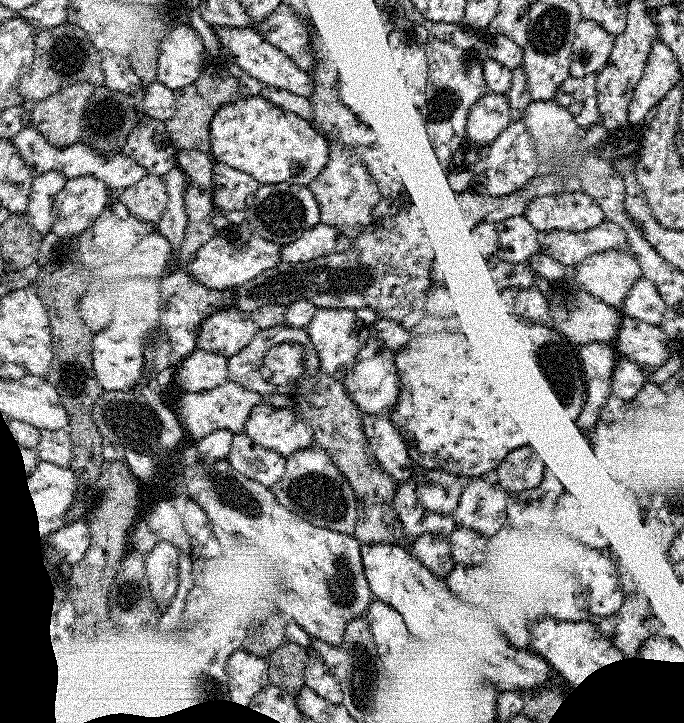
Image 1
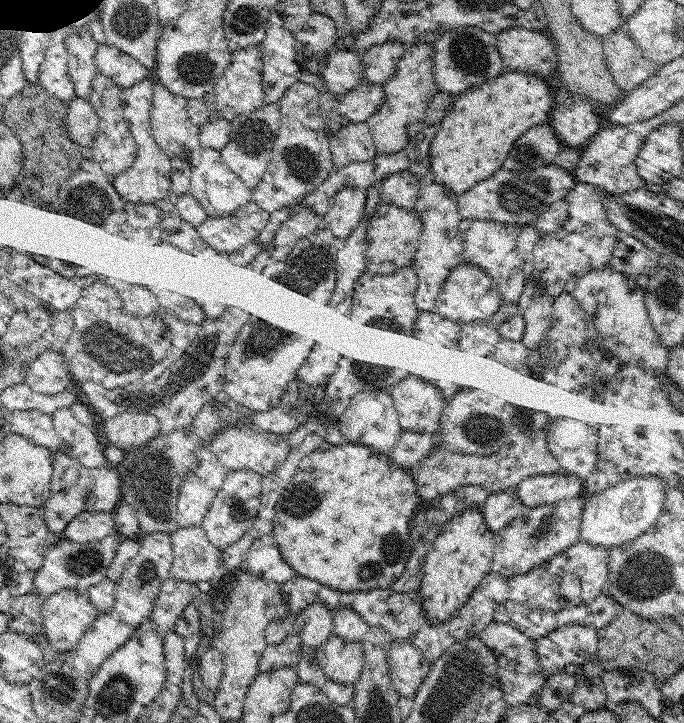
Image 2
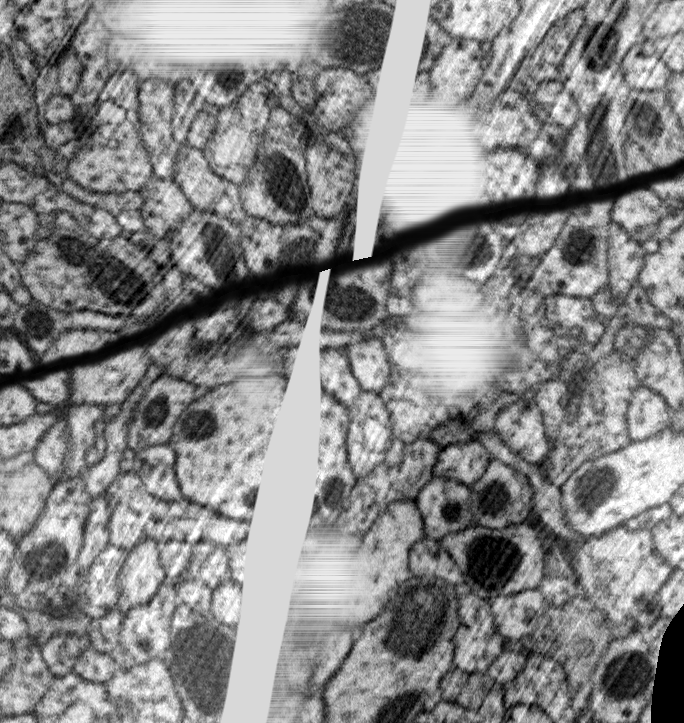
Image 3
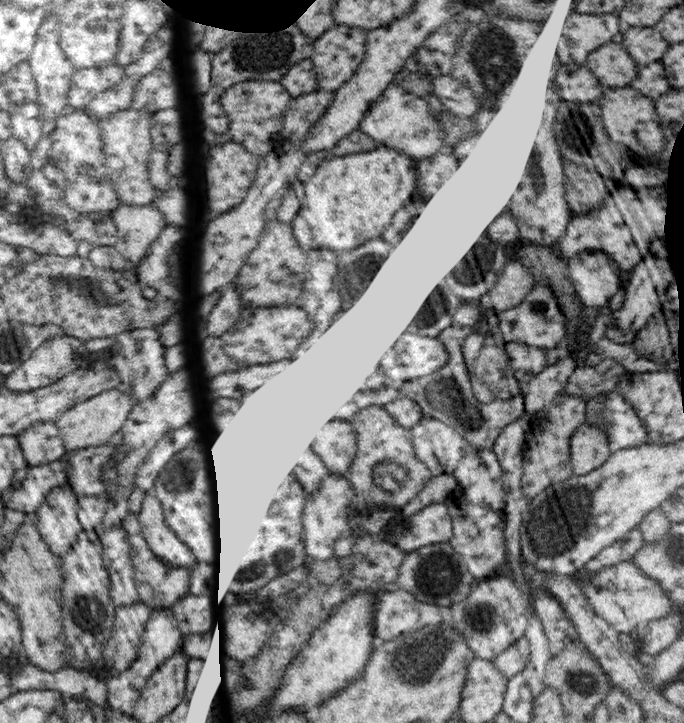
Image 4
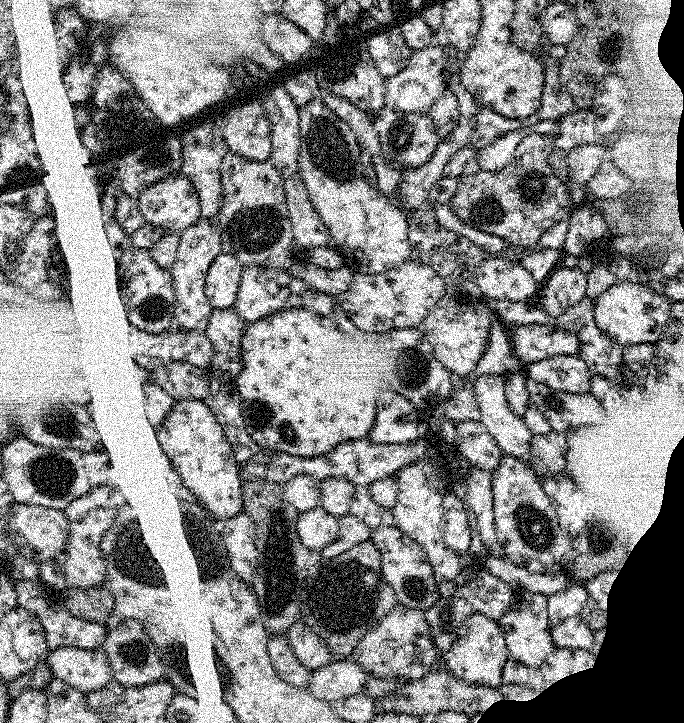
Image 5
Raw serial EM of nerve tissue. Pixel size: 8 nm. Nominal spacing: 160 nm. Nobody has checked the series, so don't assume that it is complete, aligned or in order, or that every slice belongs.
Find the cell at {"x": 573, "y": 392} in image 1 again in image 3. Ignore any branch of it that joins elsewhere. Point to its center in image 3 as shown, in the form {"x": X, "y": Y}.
{"x": 237, "y": 449}

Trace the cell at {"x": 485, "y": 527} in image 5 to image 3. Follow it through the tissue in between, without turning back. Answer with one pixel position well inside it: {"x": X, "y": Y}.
{"x": 96, "y": 533}

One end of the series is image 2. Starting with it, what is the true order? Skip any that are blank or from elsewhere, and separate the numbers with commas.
2, 5, 3, 4, 1

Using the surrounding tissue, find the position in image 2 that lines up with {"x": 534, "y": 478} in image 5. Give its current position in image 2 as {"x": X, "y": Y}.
{"x": 121, "y": 631}

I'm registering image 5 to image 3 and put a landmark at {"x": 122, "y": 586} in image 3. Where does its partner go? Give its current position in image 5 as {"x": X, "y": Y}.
{"x": 445, "y": 532}

